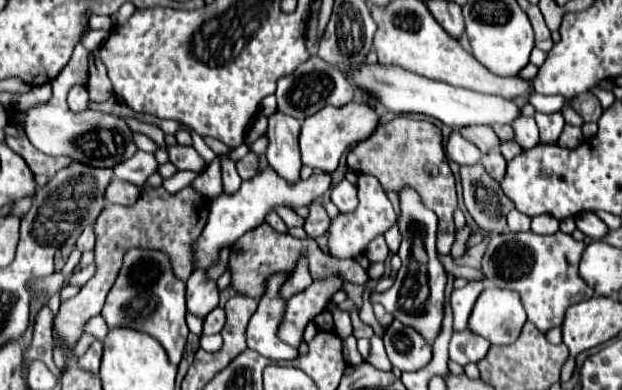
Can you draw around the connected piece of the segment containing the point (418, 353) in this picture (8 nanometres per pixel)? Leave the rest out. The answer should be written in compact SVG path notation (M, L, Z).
M394 321L392 329L388 327L382 339L384 339L384 347L390 363L402 373L418 371L426 367L432 359L430 345L412 327L400 325L400 321Z

